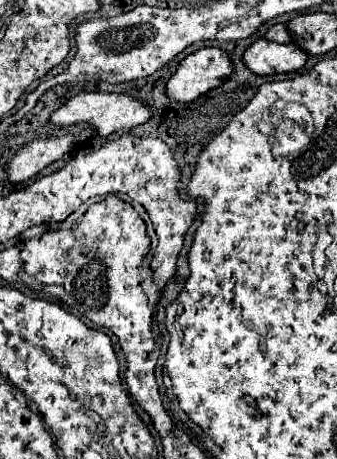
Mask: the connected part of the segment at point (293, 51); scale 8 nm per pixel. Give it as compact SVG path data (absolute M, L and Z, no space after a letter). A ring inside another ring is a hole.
M274 25L264 37L252 43L244 53L244 63L256 75L276 75L300 71L308 53L300 49L286 25Z

